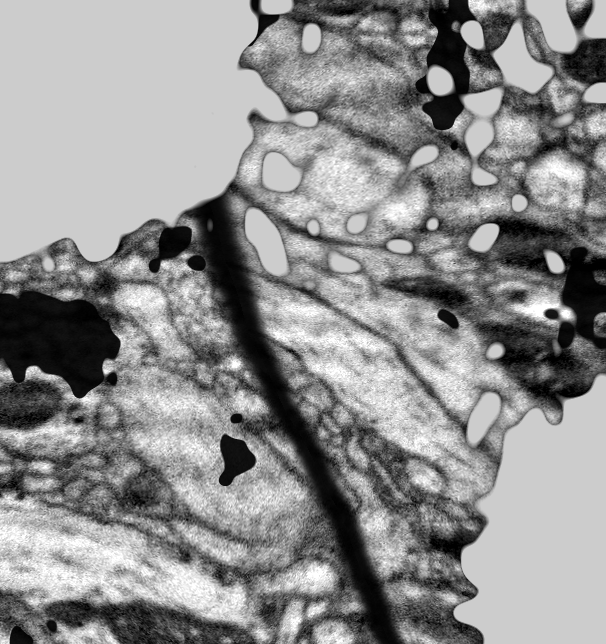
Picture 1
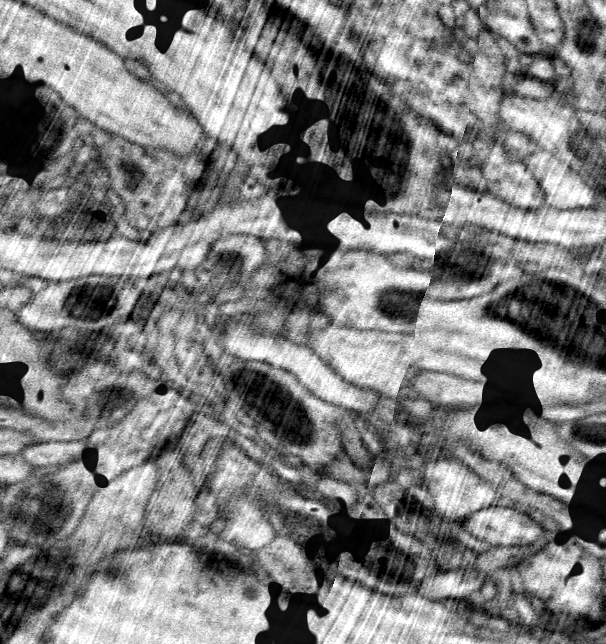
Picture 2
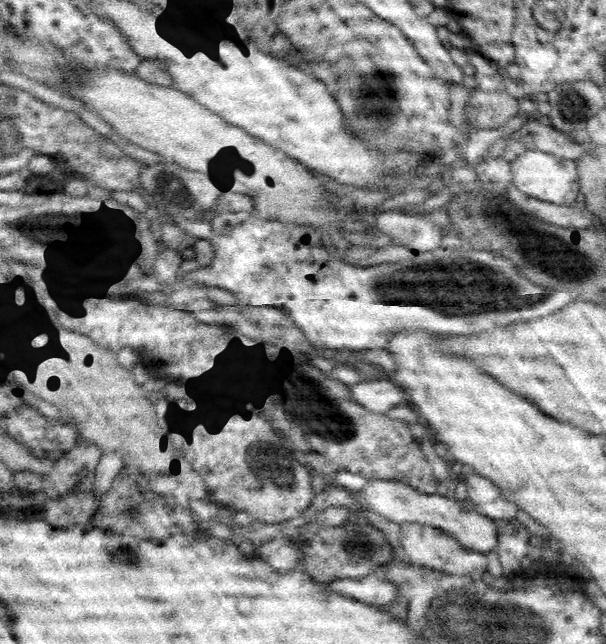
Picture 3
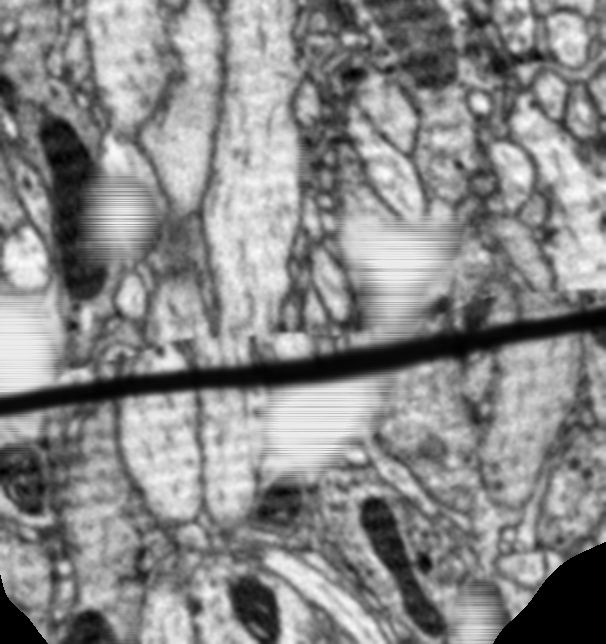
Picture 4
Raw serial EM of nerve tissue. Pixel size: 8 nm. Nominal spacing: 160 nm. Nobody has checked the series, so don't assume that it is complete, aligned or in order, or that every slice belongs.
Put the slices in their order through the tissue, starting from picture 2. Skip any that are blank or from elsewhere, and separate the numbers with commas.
2, 3, 4, 1

